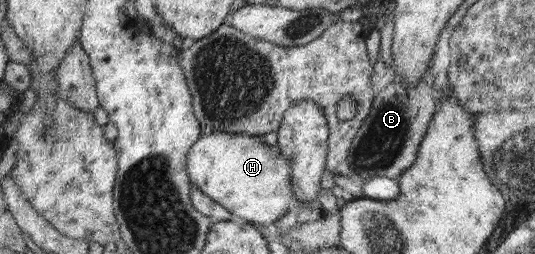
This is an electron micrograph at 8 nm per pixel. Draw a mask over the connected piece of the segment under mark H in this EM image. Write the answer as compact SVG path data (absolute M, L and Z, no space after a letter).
M202 134L187 154L186 169L192 186L224 206L239 221L273 227L275 220L295 204L290 163L277 146L263 143L261 136Z

